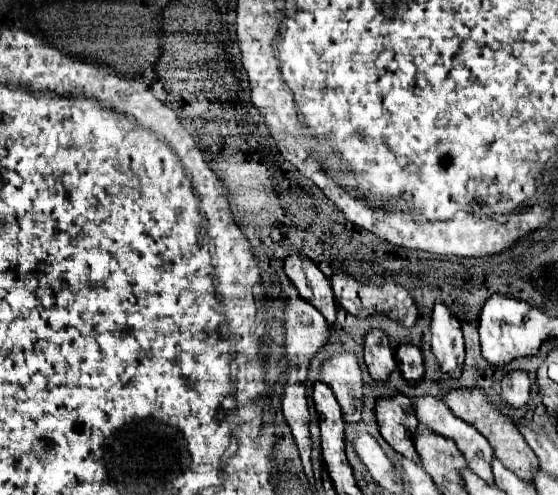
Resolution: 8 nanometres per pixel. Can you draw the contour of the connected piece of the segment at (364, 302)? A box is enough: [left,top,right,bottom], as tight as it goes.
[330,272,418,328]

